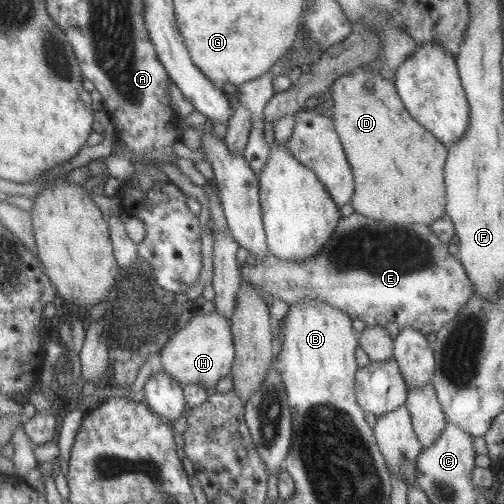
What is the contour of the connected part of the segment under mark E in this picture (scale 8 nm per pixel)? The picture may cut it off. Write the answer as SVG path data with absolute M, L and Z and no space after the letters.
M355 211L347 217L339 217L337 226L322 251L309 257L306 262L289 262L267 254L253 266L241 267L241 282L251 284L259 294L279 297L288 306L297 300L319 300L329 304L352 320L361 320L364 327L384 327L387 322L397 323L398 329L413 327L424 335L436 333L445 323L456 316L472 296L472 285L460 262L447 251L428 228L413 223L396 225L387 221L369 219Z

